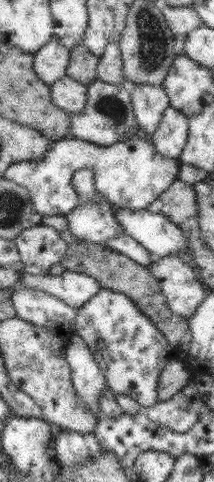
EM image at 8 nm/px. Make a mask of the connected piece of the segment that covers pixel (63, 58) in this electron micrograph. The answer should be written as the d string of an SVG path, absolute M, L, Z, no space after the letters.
M55 36L33 55L37 78L49 86L66 75L71 62L70 48L59 43L59 39Z

